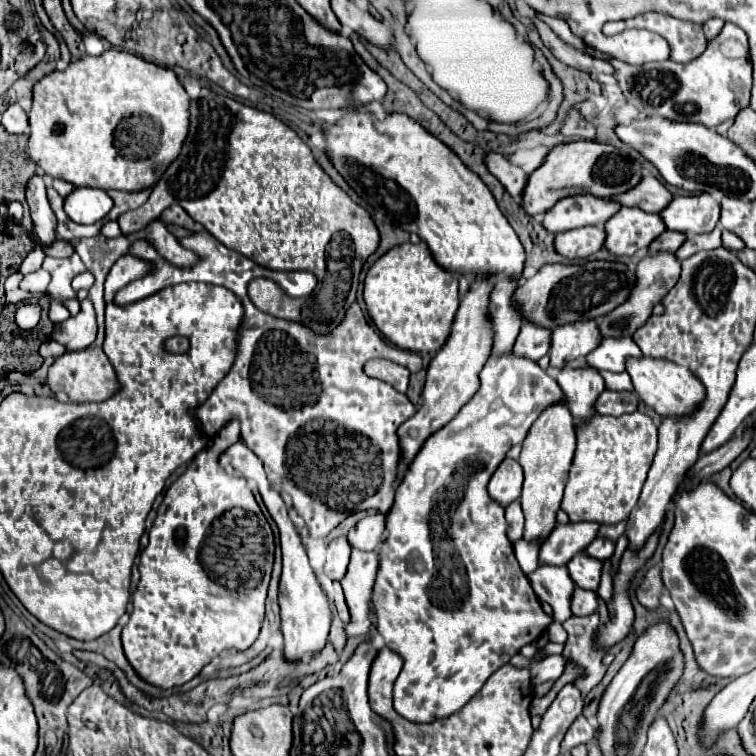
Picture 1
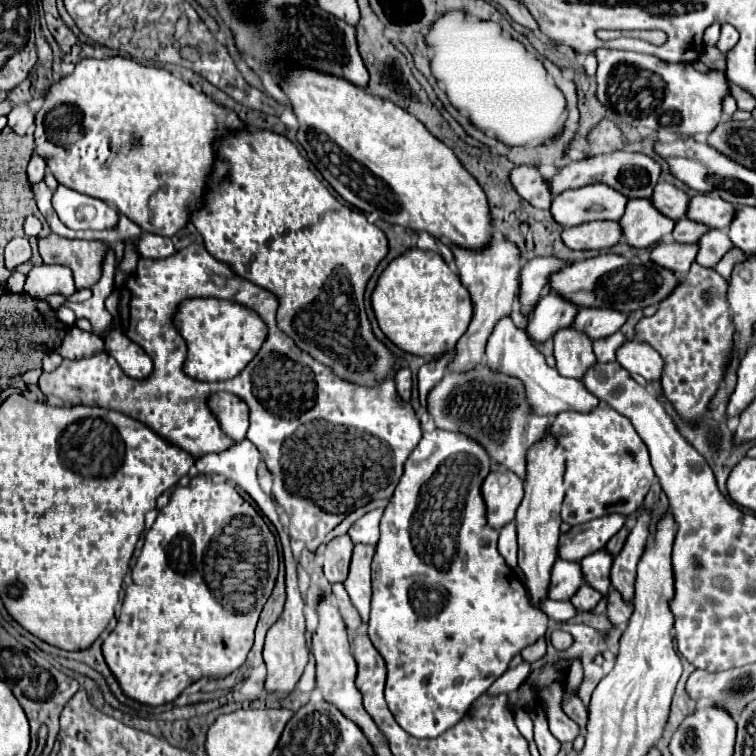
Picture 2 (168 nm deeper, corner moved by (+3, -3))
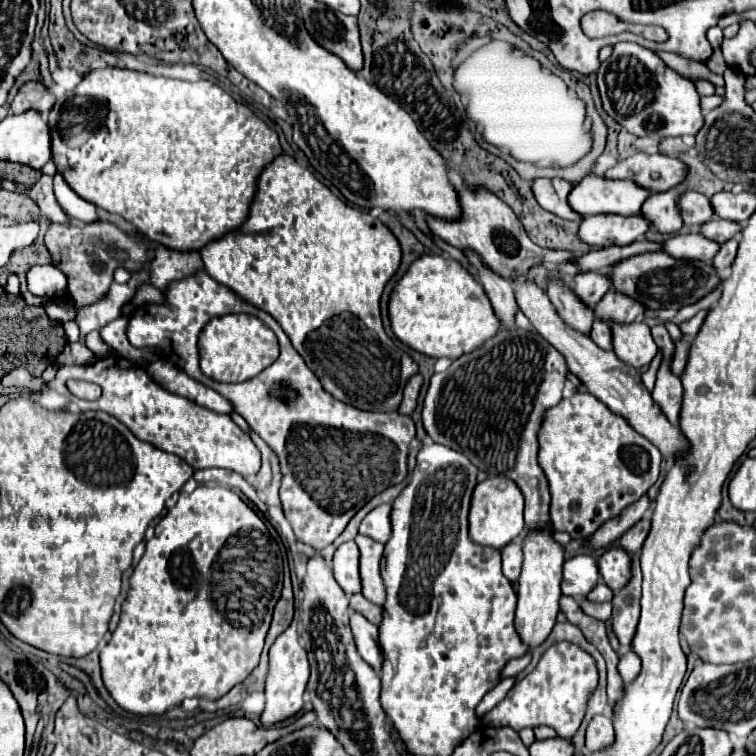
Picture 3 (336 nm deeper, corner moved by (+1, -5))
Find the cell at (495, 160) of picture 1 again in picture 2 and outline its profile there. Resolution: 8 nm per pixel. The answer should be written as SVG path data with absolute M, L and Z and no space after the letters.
M516 166L510 174L510 180L516 192L536 208L550 208L552 206L552 192L548 186L548 178L544 178L536 168L530 166Z

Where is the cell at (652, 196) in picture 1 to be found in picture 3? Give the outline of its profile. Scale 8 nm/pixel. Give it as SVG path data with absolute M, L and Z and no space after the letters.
M692 190L682 192L678 204L680 204L684 226L688 230L696 230L700 224L710 220L710 216L714 214L710 208L710 200L698 192L692 192Z

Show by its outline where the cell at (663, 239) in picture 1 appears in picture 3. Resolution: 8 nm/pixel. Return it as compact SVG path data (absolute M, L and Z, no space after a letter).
M712 216L712 220L708 220L706 224L702 224L702 226L698 228L698 232L700 232L702 236L706 236L706 238L710 238L710 240L716 240L718 244L722 244L722 242L726 242L726 240L738 236L740 224L734 224L734 222L730 222L730 220L722 220L722 218L718 218L718 216Z

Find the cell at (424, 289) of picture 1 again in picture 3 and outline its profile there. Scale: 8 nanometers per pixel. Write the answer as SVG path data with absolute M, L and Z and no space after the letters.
M430 254L416 258L406 270L406 274L396 282L388 300L388 316L390 316L390 326L396 338L404 342L406 346L410 346L412 350L426 354L430 358L446 356L454 360L498 332L498 318L494 316L494 310L490 308L490 300L486 300L486 292L482 284L456 260L430 256Z

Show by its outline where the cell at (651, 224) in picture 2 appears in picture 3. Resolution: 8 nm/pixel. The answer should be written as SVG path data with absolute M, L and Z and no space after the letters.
M660 192L646 198L642 204L642 216L650 222L650 228L654 228L660 234L674 234L682 228L682 218L678 212L678 196L674 192Z

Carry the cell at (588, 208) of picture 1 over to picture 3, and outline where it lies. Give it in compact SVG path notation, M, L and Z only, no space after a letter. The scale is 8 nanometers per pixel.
M586 176L568 194L568 204L582 218L592 214L634 216L650 192L638 188L630 180L608 180L602 176Z

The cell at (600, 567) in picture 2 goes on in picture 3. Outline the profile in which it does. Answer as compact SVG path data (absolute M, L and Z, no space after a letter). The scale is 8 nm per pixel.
M620 546L608 548L596 562L600 576L608 588L616 592L622 588L622 584L626 584L626 576L630 576L630 556Z

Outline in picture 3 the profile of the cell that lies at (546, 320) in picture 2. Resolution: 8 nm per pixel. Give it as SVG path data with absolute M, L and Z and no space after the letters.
M586 272L586 274L578 274L574 278L574 286L572 292L586 304L586 306L594 306L598 304L598 300L610 290L610 280L606 280L604 274L596 274L596 272Z

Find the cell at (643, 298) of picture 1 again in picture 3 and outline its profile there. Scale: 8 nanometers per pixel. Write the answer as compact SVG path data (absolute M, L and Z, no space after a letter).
M696 232L690 234L672 234L664 242L664 252L678 260L702 260L710 262L714 252L718 252L718 244L712 240L706 240L704 236L698 236Z

